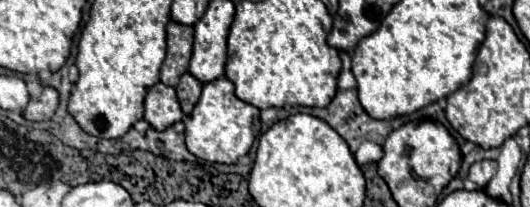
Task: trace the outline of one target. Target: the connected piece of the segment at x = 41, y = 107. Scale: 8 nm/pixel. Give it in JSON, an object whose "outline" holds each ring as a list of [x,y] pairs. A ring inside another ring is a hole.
{"outline":[[[47,86],[47,88],[43,88],[41,96],[29,100],[23,116],[25,116],[27,120],[33,120],[33,122],[49,120],[49,118],[55,114],[57,104],[59,104],[59,94],[57,94],[57,90],[53,90],[51,86]]]}

